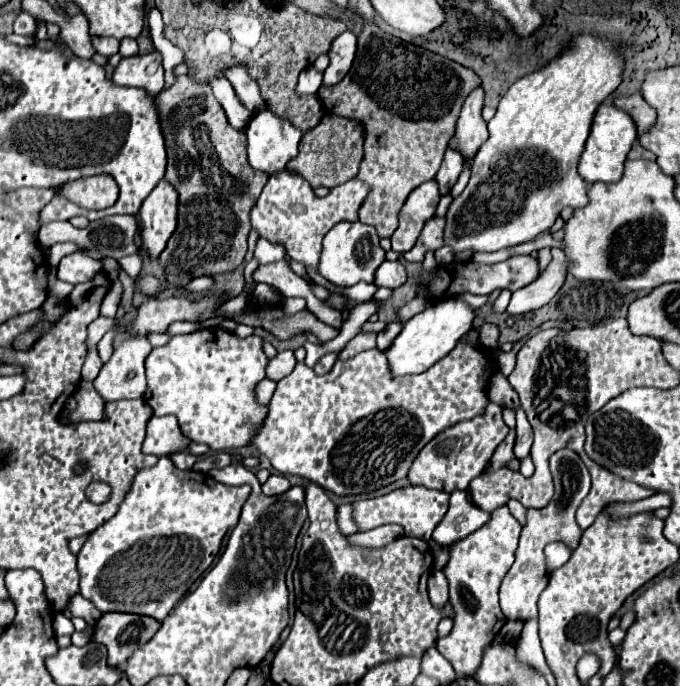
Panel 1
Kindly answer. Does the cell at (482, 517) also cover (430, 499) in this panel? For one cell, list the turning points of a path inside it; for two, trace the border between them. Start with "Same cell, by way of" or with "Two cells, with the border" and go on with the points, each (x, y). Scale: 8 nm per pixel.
Two cells, with the border (432, 539), (432, 534), (435, 532), (435, 529), (438, 527), (438, 524), (442, 522), (444, 516), (448, 513), (449, 499), (451, 494)

